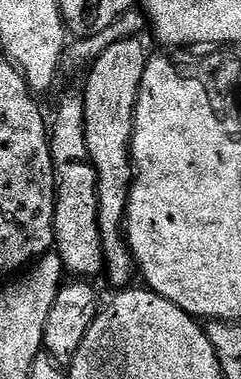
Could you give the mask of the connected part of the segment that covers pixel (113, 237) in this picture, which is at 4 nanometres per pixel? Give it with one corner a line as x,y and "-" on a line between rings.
141,37
116,40
104,52
98,54
90,68
90,75
86,78
86,90
81,93
84,100
84,124
86,139
88,140
88,156
92,156
92,164
96,168
98,177
98,199
100,200
100,236
102,237
102,251
106,257
104,267
105,277
110,277
114,288
126,288
136,278
136,263
130,245
126,242
126,209
130,199
130,187
134,185
134,163
132,161
131,142
134,139
134,109
140,96
140,84
144,80
146,71
146,57
148,49

